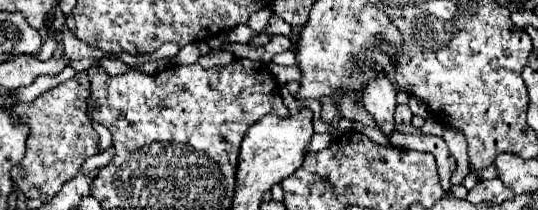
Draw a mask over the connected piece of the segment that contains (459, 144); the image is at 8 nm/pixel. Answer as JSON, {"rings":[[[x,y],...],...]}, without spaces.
{"rings":[[[445,127],[443,129],[443,139],[449,145],[449,151],[455,155],[457,159],[457,171],[451,177],[451,183],[461,183],[463,177],[467,175],[469,169],[469,157],[467,157],[467,143],[465,143],[465,135],[455,129],[455,127]]]}

